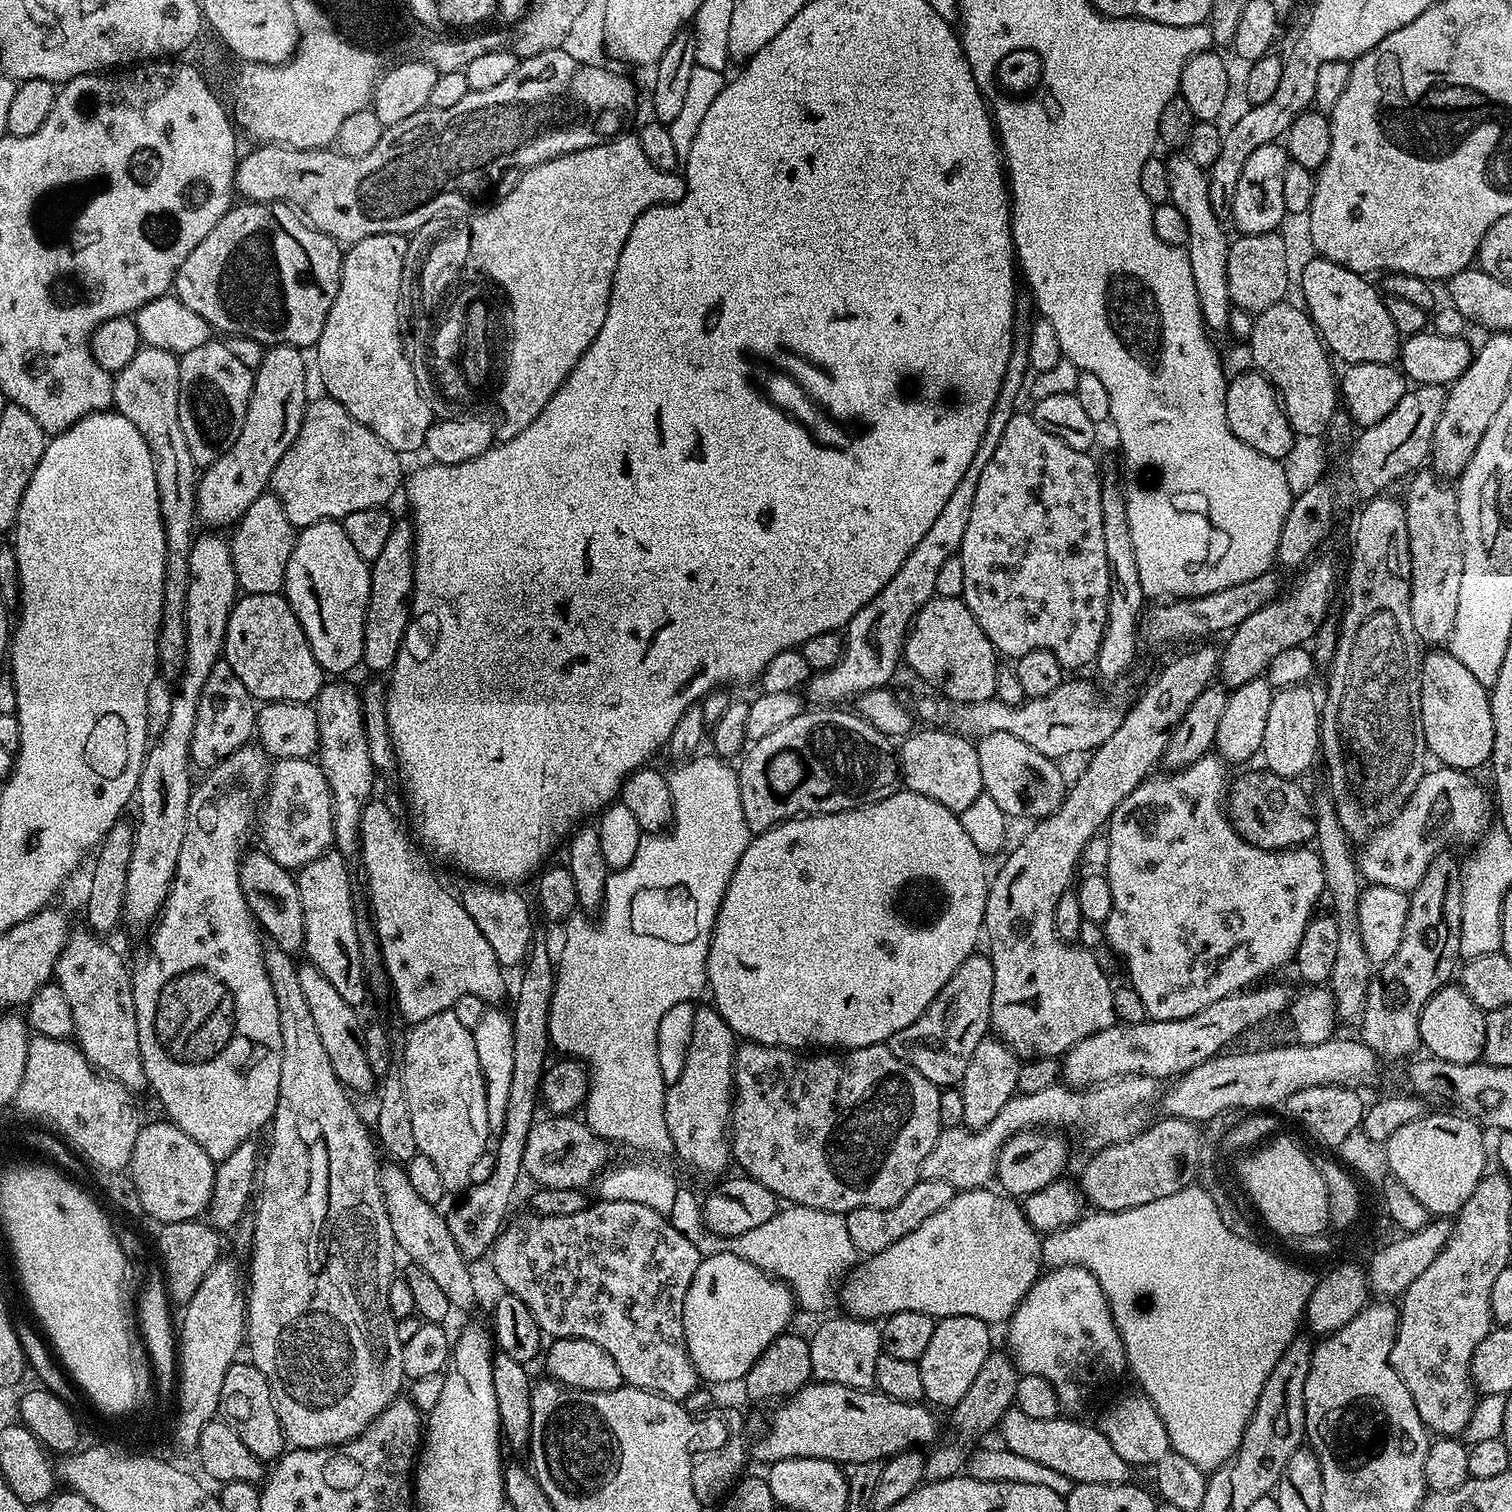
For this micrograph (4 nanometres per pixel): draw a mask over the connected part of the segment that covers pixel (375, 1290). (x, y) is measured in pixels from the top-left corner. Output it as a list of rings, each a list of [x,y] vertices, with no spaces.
[[[269,943],[264,948],[264,965],[270,978],[270,986],[274,986],[274,999],[278,1002],[278,1022],[282,1030],[282,1078],[276,1113],[270,1121],[272,1141],[268,1148],[266,1144],[266,1159],[258,1180],[258,1195],[254,1200],[256,1217],[252,1220],[252,1284],[250,1280],[250,1287],[246,1292],[246,1348],[247,1351],[248,1348],[252,1351],[251,1363],[255,1364],[270,1386],[285,1441],[292,1448],[335,1448],[338,1444],[345,1444],[347,1440],[361,1436],[380,1417],[382,1410],[386,1410],[386,1406],[390,1406],[401,1395],[400,1387],[403,1384],[405,1387],[406,1384],[402,1370],[404,1346],[398,1338],[397,1320],[390,1314],[388,1305],[388,1287],[394,1279],[395,1272],[392,1271],[396,1268],[398,1249],[394,1230],[390,1230],[390,1218],[386,1214],[386,1202],[380,1189],[377,1147],[370,1135],[369,1125],[367,1128],[360,1121],[360,1112],[352,1105],[353,1097],[349,1089],[334,1074],[334,1066],[330,1066],[330,1057],[322,1046],[322,1037],[314,1027],[314,1017],[310,1014],[310,1006],[307,1005],[306,998],[302,995],[302,986],[298,983],[297,963],[293,957],[278,950],[276,944]]]

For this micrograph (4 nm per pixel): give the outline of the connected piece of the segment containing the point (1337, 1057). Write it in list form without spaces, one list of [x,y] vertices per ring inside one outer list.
[[[1333,1038],[1317,1044],[1297,1044],[1289,1042],[1281,1048],[1260,1048],[1257,1052],[1232,1052],[1210,1058],[1190,1071],[1175,1079],[1168,1089],[1163,1089],[1159,1097],[1159,1107],[1164,1107],[1163,1115],[1177,1120],[1203,1122],[1215,1116],[1231,1113],[1231,1108],[1246,1108],[1242,1110],[1272,1110],[1275,1104],[1283,1105],[1290,1094],[1298,1094],[1298,1090],[1306,1090],[1310,1086],[1338,1086],[1339,1088],[1354,1088],[1364,1090],[1367,1084],[1372,1084],[1380,1076],[1381,1057],[1370,1050],[1359,1038],[1339,1040]]]

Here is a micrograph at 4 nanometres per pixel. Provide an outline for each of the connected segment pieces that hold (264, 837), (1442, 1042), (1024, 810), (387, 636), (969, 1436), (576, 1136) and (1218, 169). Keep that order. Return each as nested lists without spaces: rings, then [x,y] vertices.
[[[315,759],[276,760],[268,777],[268,790],[258,808],[258,832],[263,851],[278,866],[289,870],[306,867],[333,847],[332,795],[326,774]]]
[[[1449,982],[1426,1002],[1420,1015],[1420,1043],[1438,1060],[1455,1064],[1475,1064],[1481,1059],[1486,1040],[1485,1011],[1474,1006],[1459,983]]]
[[[1005,731],[979,737],[976,753],[982,771],[984,791],[1007,817],[1039,820],[1057,810],[1067,796],[1066,782],[1057,761],[1038,753],[1026,742]]]
[[[397,519],[390,530],[390,538],[386,538],[386,546],[378,558],[371,561],[370,567],[370,602],[366,606],[366,622],[364,623],[364,637],[362,638],[362,664],[372,672],[391,673],[394,662],[398,658],[398,650],[402,646],[402,638],[406,634],[408,618],[412,614],[412,587],[414,586],[414,554],[416,533],[407,519]]]
[[[994,1350],[988,1355],[982,1370],[978,1370],[978,1374],[974,1377],[970,1390],[966,1390],[962,1402],[958,1402],[950,1409],[952,1433],[945,1438],[944,1444],[937,1443],[931,1449],[933,1452],[929,1451],[925,1455],[924,1479],[927,1483],[942,1482],[946,1478],[954,1478],[965,1471],[968,1456],[973,1448],[977,1447],[979,1440],[976,1439],[986,1435],[991,1428],[993,1431],[999,1425],[1000,1417],[1015,1405],[1020,1377],[1021,1373],[1007,1351]]]
[[[549,1115],[548,1120],[537,1119],[526,1138],[523,1171],[540,1188],[566,1190],[567,1188],[587,1189],[587,1184],[597,1174],[609,1167],[609,1141],[597,1136],[583,1119],[575,1115]]]
[[[1270,98],[1261,104],[1253,104],[1240,116],[1240,120],[1233,122],[1226,128],[1222,138],[1222,150],[1218,150],[1218,158],[1207,169],[1210,180],[1210,206],[1214,206],[1214,214],[1221,222],[1227,221],[1232,214],[1234,190],[1238,190],[1238,174],[1242,174],[1242,166],[1246,166],[1246,158],[1258,150],[1258,146],[1277,143],[1287,133],[1288,128],[1303,112],[1309,111],[1313,102],[1298,102],[1296,106],[1276,102]]]

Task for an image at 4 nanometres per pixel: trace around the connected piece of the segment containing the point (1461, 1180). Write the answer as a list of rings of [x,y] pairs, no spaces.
[[[1463,1115],[1432,1116],[1406,1122],[1386,1141],[1387,1171],[1436,1218],[1452,1218],[1474,1194],[1474,1186],[1486,1175],[1484,1136],[1479,1124]]]

